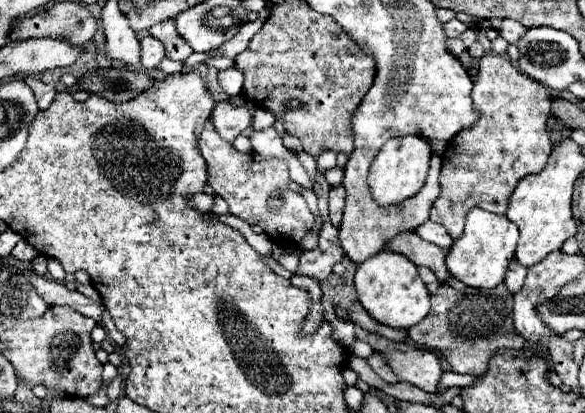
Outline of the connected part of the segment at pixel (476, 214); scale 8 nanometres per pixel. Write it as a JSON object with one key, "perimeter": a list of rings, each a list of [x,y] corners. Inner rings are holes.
{"perimeter":[[[473,207],[467,213],[463,237],[453,241],[453,245],[447,253],[447,269],[451,271],[453,277],[457,277],[459,281],[463,281],[469,287],[493,289],[499,283],[503,283],[505,269],[507,269],[509,261],[513,261],[513,255],[515,255],[517,237],[519,237],[517,225],[513,225],[505,215],[493,215],[485,209]]]}

